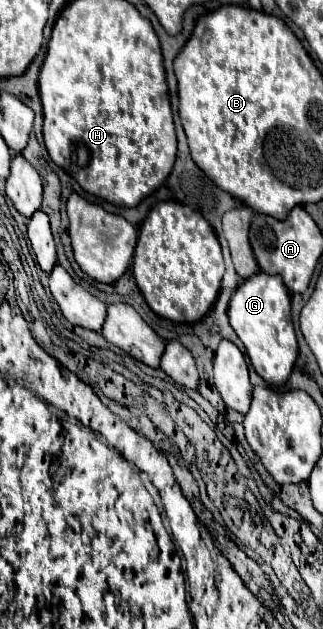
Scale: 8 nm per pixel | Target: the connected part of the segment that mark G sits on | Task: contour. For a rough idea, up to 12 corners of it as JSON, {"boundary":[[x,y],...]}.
{"boundary":[[260,271],[234,291],[232,329],[256,373],[286,383],[298,357],[290,293]]}

